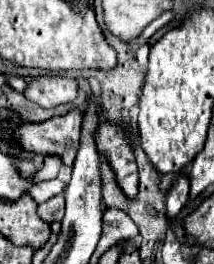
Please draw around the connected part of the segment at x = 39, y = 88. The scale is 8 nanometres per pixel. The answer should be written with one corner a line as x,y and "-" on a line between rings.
40,75
32,79
26,85
26,99
38,103
44,109
62,105
62,103
72,103
76,99
78,85
72,77
60,77
60,75

